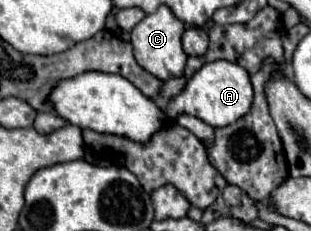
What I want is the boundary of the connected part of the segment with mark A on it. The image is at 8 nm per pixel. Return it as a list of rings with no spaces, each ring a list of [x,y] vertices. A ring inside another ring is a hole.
[[[215,60],[215,62],[203,64],[187,80],[181,94],[177,94],[175,98],[171,98],[167,102],[165,114],[169,118],[175,118],[177,114],[185,112],[185,114],[201,118],[203,122],[207,122],[213,128],[219,128],[219,126],[233,124],[241,116],[245,116],[251,108],[251,100],[253,100],[253,88],[251,88],[251,80],[249,80],[247,70],[241,68],[239,64],[229,62],[229,60]]]

